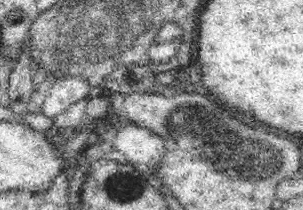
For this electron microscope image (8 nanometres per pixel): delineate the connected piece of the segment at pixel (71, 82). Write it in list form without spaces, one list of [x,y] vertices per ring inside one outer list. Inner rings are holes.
[[[72,75],[55,79],[45,92],[42,113],[47,118],[57,118],[63,110],[67,110],[75,102],[88,99],[90,88],[85,76]]]

